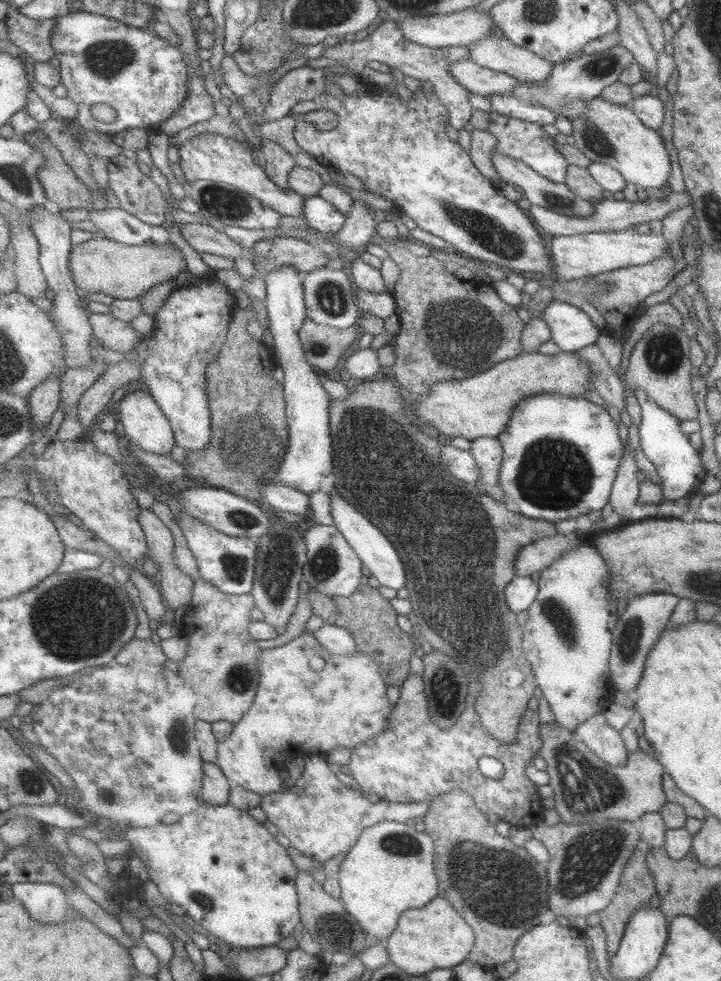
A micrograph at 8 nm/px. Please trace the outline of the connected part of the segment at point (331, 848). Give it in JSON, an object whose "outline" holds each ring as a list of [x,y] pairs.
{"outline":[[[306,755],[305,759],[306,769],[302,779],[288,791],[264,796],[262,808],[292,845],[320,863],[328,862],[338,854],[349,853],[367,828],[382,821],[405,823],[410,818],[425,818],[431,811],[430,802],[397,803],[384,799],[372,802],[364,791],[354,790],[340,780],[326,755]]]}

